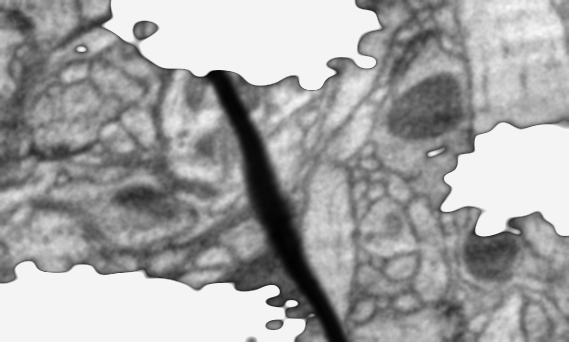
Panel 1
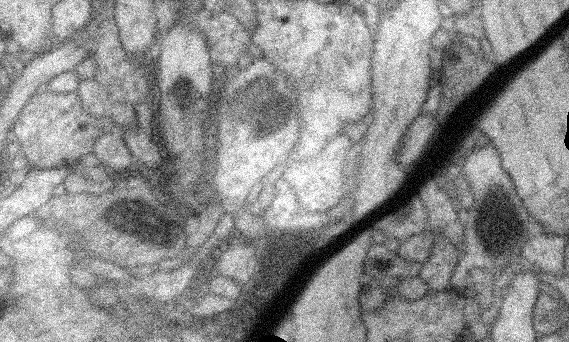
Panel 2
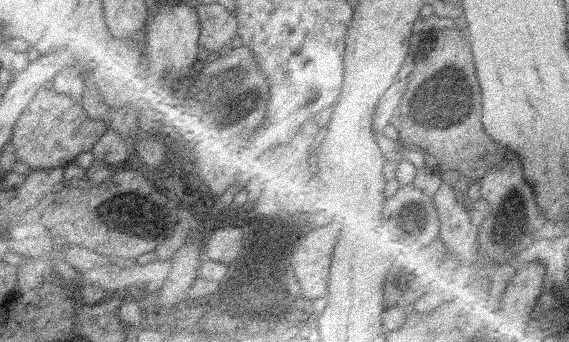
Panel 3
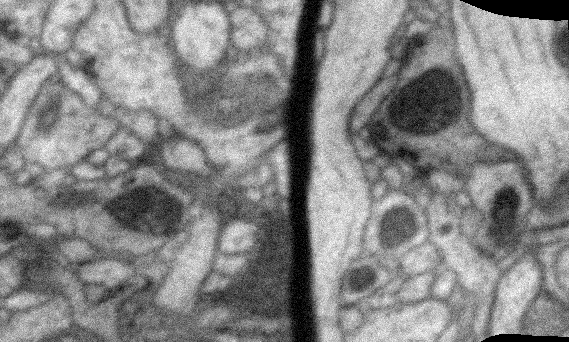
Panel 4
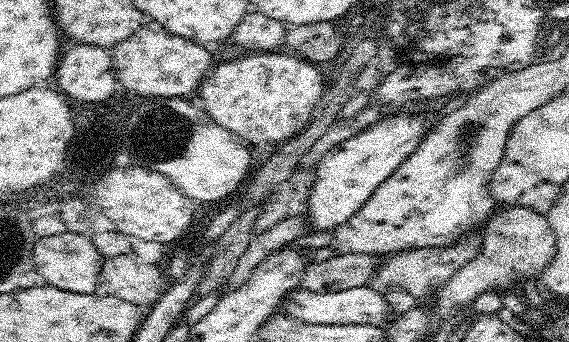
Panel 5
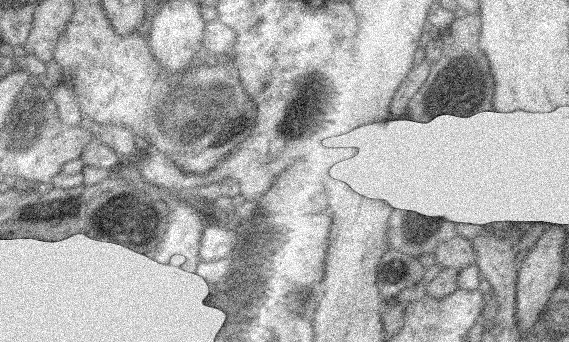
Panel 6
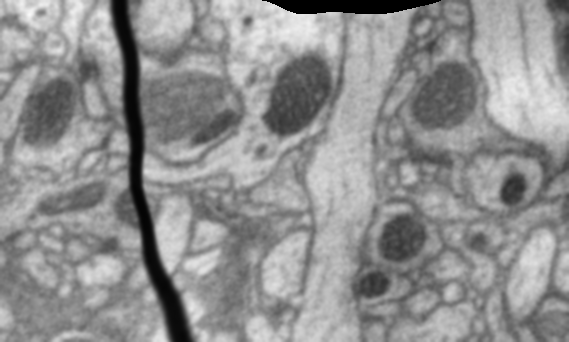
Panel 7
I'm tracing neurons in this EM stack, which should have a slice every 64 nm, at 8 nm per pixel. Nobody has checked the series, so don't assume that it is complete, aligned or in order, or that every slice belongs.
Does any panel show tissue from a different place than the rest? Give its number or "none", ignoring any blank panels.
5

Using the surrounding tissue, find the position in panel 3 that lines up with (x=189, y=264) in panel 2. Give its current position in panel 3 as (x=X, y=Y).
(x=175, y=252)

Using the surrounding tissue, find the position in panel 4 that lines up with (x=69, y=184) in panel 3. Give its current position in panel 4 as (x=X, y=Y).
(x=82, y=179)

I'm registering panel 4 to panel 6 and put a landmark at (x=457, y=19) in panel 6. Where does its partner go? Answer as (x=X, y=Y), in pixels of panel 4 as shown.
(x=432, y=28)

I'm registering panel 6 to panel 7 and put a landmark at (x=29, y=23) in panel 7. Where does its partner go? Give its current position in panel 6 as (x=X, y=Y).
(x=3, y=36)

